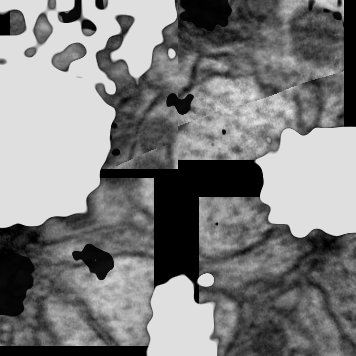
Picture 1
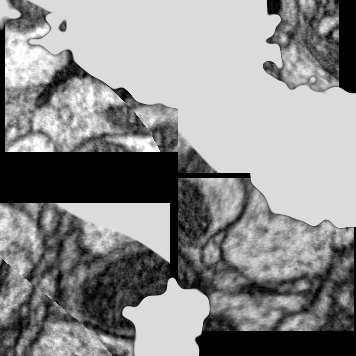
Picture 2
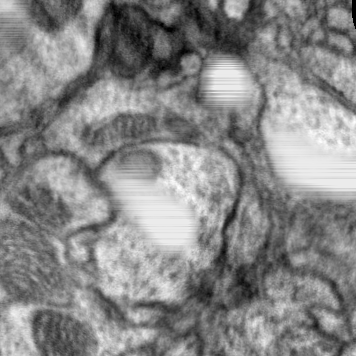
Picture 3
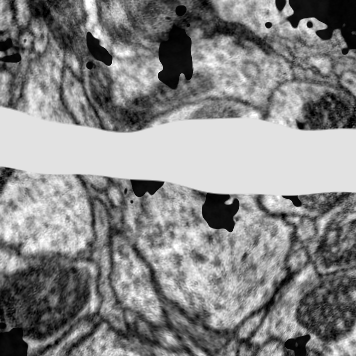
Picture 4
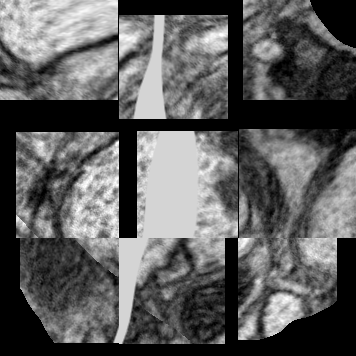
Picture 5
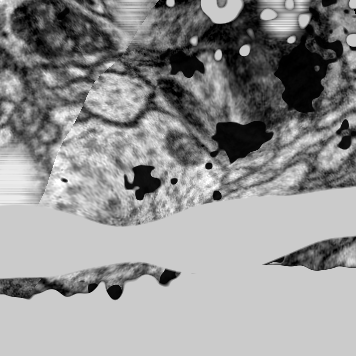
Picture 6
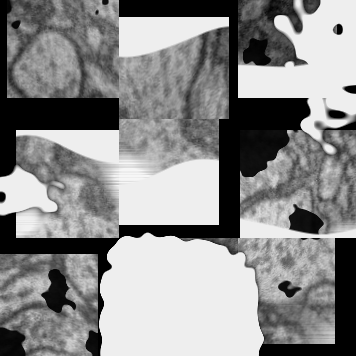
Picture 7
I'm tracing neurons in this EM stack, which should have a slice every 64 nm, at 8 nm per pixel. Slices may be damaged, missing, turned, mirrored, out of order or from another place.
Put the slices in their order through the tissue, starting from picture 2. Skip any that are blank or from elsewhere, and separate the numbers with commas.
2, 4, 3, 1, 7, 5, 6

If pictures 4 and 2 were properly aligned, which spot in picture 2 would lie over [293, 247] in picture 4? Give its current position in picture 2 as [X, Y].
[225, 264]

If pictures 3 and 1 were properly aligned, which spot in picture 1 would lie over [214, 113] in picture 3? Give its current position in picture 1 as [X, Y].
[101, 214]

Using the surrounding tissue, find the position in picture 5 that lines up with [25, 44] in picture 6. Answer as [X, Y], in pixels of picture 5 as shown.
[187, 321]

